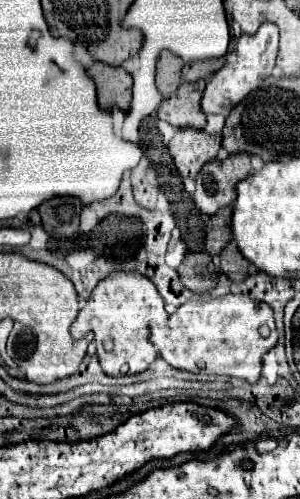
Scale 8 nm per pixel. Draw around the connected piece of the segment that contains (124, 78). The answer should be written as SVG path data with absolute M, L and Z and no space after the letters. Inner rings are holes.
M95 63L87 69L89 77L97 85L97 101L101 109L121 109L123 113L129 111L131 105L131 75L121 67L111 67L103 63Z

